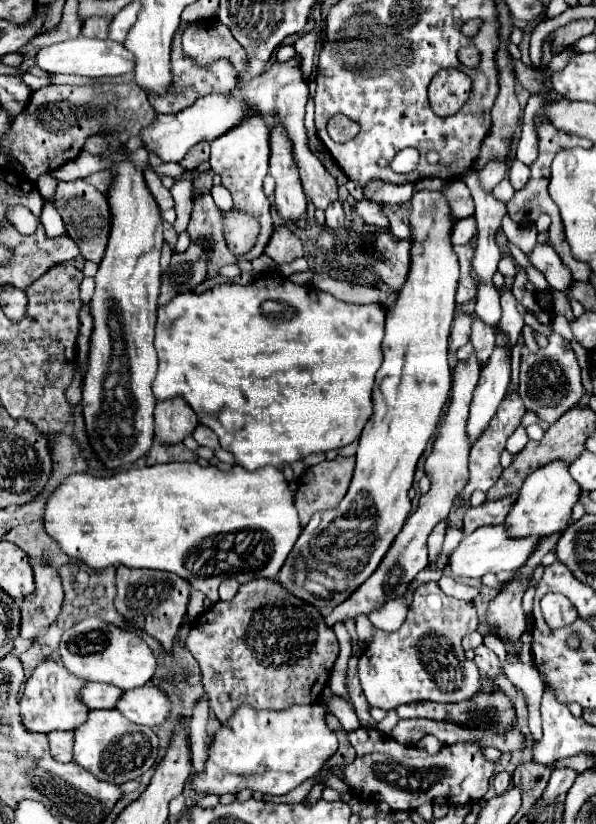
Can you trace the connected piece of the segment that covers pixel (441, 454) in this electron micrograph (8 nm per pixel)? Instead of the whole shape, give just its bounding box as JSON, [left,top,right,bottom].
[326,352,480,626]

